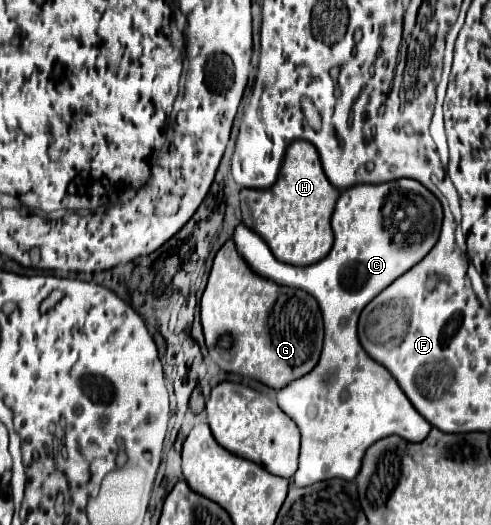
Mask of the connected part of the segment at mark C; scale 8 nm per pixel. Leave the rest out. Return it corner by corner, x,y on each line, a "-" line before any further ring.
396,179
396,181
382,183
382,185
354,185
350,189
344,189
340,193
340,199
338,199
334,215
331,217
334,247
322,261
308,265
308,267
296,267
296,265
288,265
288,263
274,259
270,247
266,247
262,237
258,237
246,225
236,227
234,241
248,265
258,275
272,279
278,285
308,291
320,303
320,309
324,315
326,335
324,335
324,349
322,349
318,365
308,375
294,379
290,385
286,385
278,391
280,409
290,419
296,421
296,425
302,433
300,465
292,477
294,485
308,487
318,481
326,481
326,479
334,479
334,477
352,481
360,471
360,463
362,463
366,449
372,443
376,443
378,439
384,439
388,435
402,435
402,439
406,439
406,441
422,441
430,433
432,425
414,409
410,399
400,389
398,381
388,373
386,367
376,363
362,349
358,335
356,335
356,323
360,317
360,311
380,291
384,291
392,281
396,281
400,275
404,275
408,269
412,269
418,261
422,261
422,257
436,245
438,235
440,235
440,225
442,225
440,201
418,181

